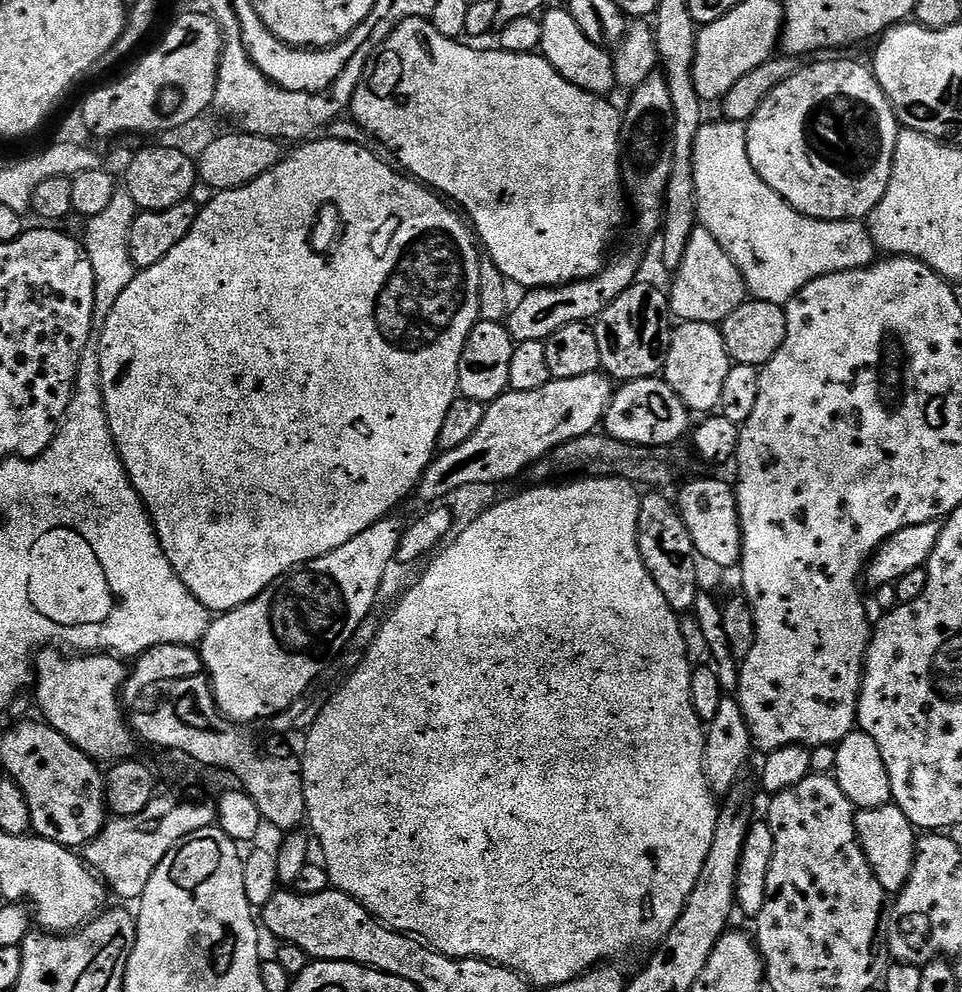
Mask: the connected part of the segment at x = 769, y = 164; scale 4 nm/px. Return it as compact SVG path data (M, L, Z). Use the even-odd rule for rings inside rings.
M824 60L821 64L812 64L809 68L801 67L782 86L778 86L758 106L758 110L747 121L748 129L748 153L754 170L770 186L770 190L777 192L794 210L798 210L804 216L815 220L864 220L878 206L882 194L886 194L886 186L892 177L892 163L894 162L894 150L896 149L896 135L902 131L896 118L896 110L886 98L882 86L872 75L871 67L855 64L852 60Z

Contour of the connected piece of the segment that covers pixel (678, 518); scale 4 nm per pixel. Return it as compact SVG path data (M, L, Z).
M648 490L640 497L638 550L642 554L642 562L646 566L650 578L654 578L654 586L658 586L658 590L662 590L662 598L666 598L668 605L677 614L688 614L693 611L695 600L702 591L702 585L700 585L700 567L702 564L696 555L696 547L690 538L690 530L686 526L684 517L680 514L679 507L673 501L671 504L664 496L667 495L663 491Z

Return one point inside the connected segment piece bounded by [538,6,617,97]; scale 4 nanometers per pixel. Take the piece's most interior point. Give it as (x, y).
(583, 64)

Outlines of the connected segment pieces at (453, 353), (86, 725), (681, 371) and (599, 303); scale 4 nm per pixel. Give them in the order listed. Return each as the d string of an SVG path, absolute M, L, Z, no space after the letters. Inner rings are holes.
M315 140L293 147L296 149L289 156L287 153L280 163L275 164L266 174L254 178L254 182L234 190L216 192L213 200L205 208L203 205L197 211L196 221L190 234L186 234L186 238L182 238L182 242L178 242L178 246L174 246L174 250L170 250L170 254L166 254L166 258L162 258L162 262L137 271L130 286L126 286L126 290L122 290L122 294L118 294L118 302L114 302L110 314L102 321L101 328L104 329L101 332L99 329L98 332L98 340L100 336L100 348L98 347L100 389L104 395L108 425L112 431L118 454L124 463L128 481L131 482L133 490L140 495L145 508L148 509L148 515L152 518L152 524L156 528L162 550L166 554L166 558L170 558L170 566L174 566L174 570L180 575L182 582L190 590L190 594L194 594L194 598L198 598L198 602L202 602L202 606L206 606L213 614L223 614L250 602L255 596L261 596L279 576L287 576L292 569L300 567L301 564L322 558L326 554L338 550L338 546L346 546L346 542L350 542L350 538L358 538L358 534L362 534L362 530L370 530L370 526L374 526L379 520L391 517L395 513L392 511L411 492L413 495L417 491L420 479L424 477L428 465L437 455L438 430L442 430L446 410L450 410L450 406L456 401L460 390L458 362L462 358L466 338L470 338L470 330L474 330L477 320L480 319L479 264L482 252L478 247L478 240L473 229L465 222L461 213L445 197L433 192L428 185L421 184L415 178L409 178L403 171L393 167L391 163L388 165L386 161L379 160L368 148L363 148L360 144L351 144L348 140ZM326 204L335 204L340 211L342 231L339 233L332 251L324 255L312 249L312 228L316 224L318 206Z
M52 646L35 653L34 704L40 707L39 715L91 760L115 762L135 757L137 737L129 721L120 720L125 661L112 654L63 654L68 655Z
M686 320L672 333L662 378L687 406L689 413L712 414L719 409L722 385L726 383L726 374L730 374L732 366L732 359L728 356L719 327L706 322Z
M620 252L609 259L600 273L591 280L573 280L558 288L534 288L528 290L518 308L509 311L506 327L516 344L531 340L547 340L567 324L582 324L595 321L632 284L637 283L640 272L640 256L636 252Z

